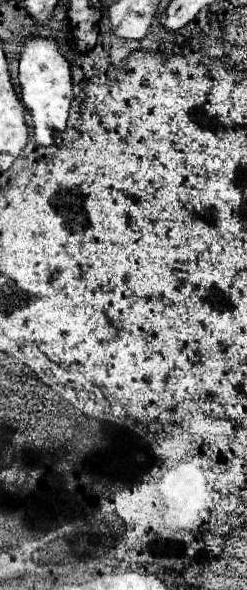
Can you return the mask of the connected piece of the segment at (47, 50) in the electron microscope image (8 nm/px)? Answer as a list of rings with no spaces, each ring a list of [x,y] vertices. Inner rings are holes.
[[[29,36],[23,44],[21,60],[19,60],[19,82],[21,82],[21,100],[27,110],[33,114],[33,130],[35,142],[41,146],[53,144],[53,136],[65,130],[65,122],[71,110],[73,94],[73,66],[61,52],[61,42],[55,36]]]

